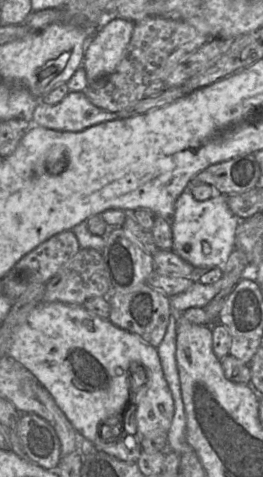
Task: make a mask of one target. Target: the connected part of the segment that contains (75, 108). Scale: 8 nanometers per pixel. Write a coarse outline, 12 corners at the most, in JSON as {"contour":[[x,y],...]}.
{"contour":[[83,92],[40,102],[31,125],[79,132],[128,117],[97,108]]}

